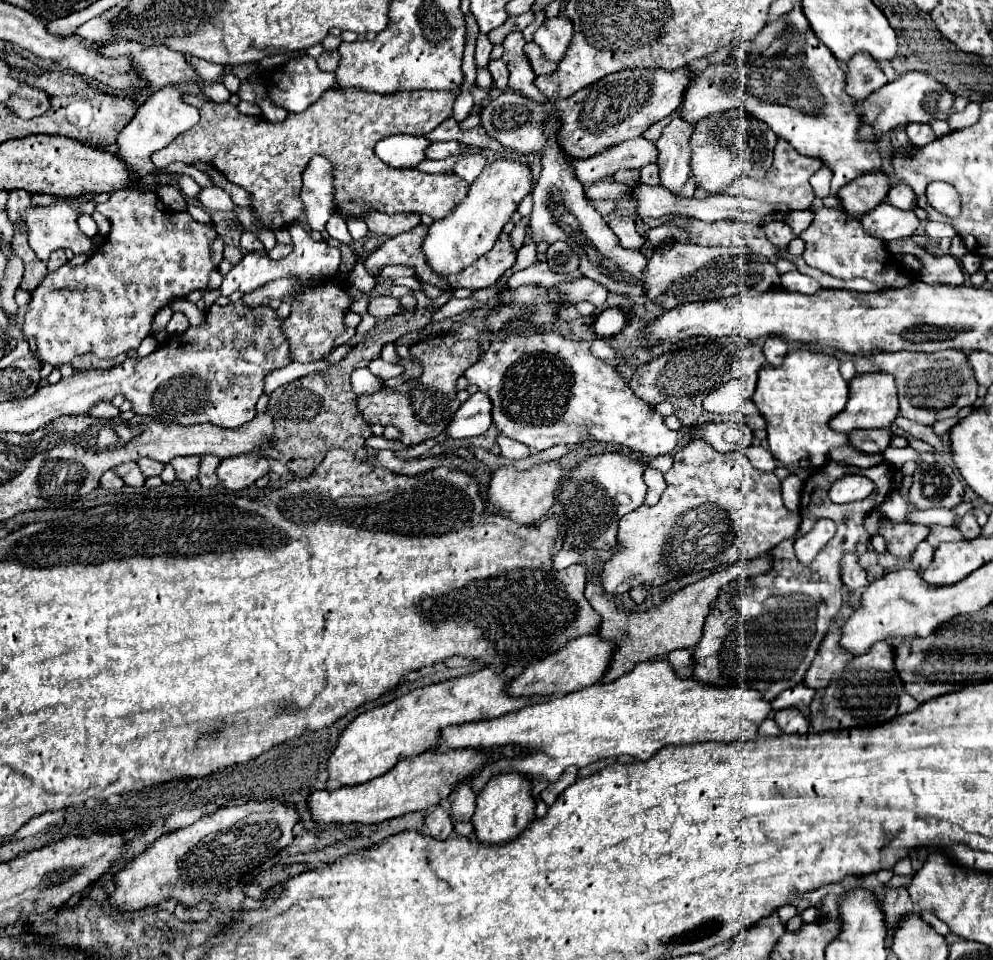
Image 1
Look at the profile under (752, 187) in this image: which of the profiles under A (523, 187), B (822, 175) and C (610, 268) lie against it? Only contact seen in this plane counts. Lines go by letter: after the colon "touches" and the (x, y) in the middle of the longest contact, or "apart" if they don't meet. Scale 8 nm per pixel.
A: apart
B: touches (809, 182)
C: apart

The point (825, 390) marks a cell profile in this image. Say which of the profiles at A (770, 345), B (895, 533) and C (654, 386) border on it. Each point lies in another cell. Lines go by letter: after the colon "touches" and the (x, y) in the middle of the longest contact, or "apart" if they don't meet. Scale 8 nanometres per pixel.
A: touches (781, 362)
B: apart
C: touches (758, 373)

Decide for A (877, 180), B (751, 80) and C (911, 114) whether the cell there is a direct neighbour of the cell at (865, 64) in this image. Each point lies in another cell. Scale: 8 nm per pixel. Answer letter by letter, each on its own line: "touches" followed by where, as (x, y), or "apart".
A: apart
B: touches (847, 90)
C: touches (874, 91)

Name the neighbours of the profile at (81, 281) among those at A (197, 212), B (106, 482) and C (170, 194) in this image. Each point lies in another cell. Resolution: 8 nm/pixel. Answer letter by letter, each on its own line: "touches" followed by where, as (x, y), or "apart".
A: touches (196, 220)
B: apart
C: touches (174, 210)

